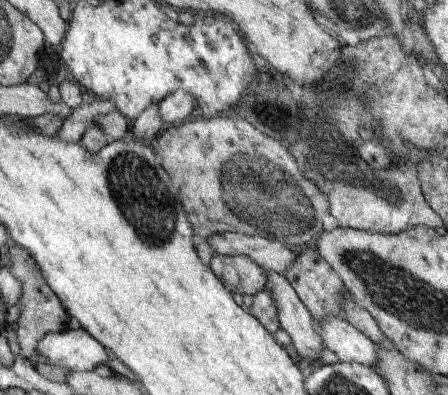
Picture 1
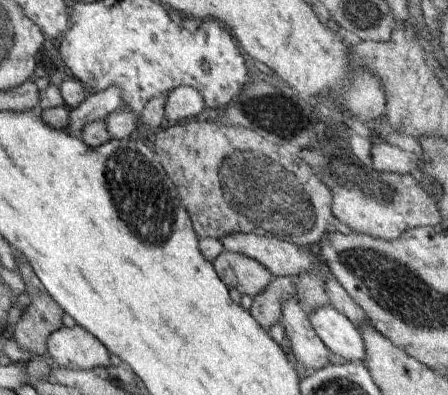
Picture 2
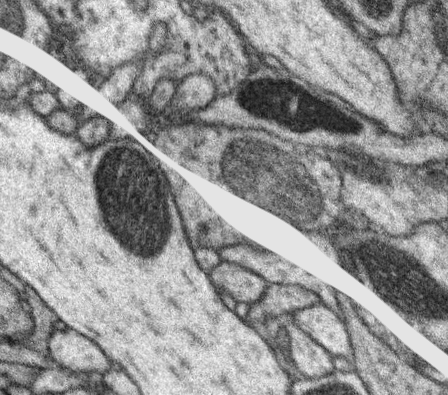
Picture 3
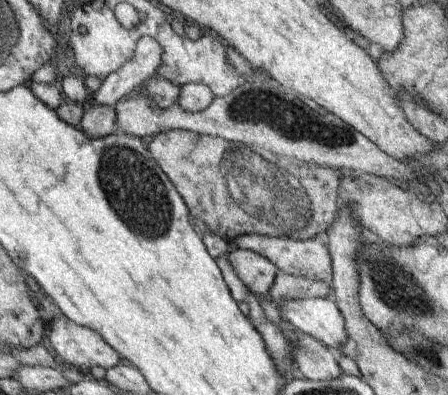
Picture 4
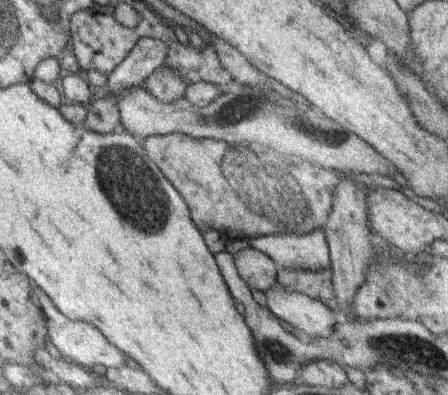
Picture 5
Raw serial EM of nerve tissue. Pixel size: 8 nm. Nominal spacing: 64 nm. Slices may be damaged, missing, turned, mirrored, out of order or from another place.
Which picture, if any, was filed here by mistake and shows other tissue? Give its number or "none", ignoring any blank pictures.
none

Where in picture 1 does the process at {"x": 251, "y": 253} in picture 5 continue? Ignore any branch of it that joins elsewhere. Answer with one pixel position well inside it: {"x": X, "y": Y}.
{"x": 244, "y": 275}

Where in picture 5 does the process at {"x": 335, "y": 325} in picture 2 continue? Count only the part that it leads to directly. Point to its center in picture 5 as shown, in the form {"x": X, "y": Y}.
{"x": 313, "y": 318}

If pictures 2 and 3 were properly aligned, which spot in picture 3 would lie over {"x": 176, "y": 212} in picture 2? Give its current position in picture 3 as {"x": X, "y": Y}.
{"x": 170, "y": 221}

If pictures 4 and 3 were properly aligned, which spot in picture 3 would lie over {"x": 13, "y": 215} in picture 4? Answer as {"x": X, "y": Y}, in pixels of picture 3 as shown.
{"x": 4, "y": 228}

